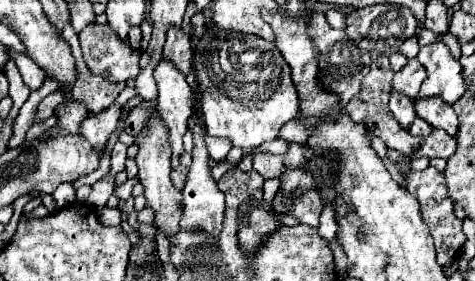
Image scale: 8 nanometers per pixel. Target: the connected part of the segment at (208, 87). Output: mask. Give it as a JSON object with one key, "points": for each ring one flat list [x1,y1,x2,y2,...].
{"points":[[209,26,193,48,193,66,209,136,227,138,245,152,257,150,263,142,275,140,285,122,299,116,299,98,291,82,291,70,277,46,259,36]]}

